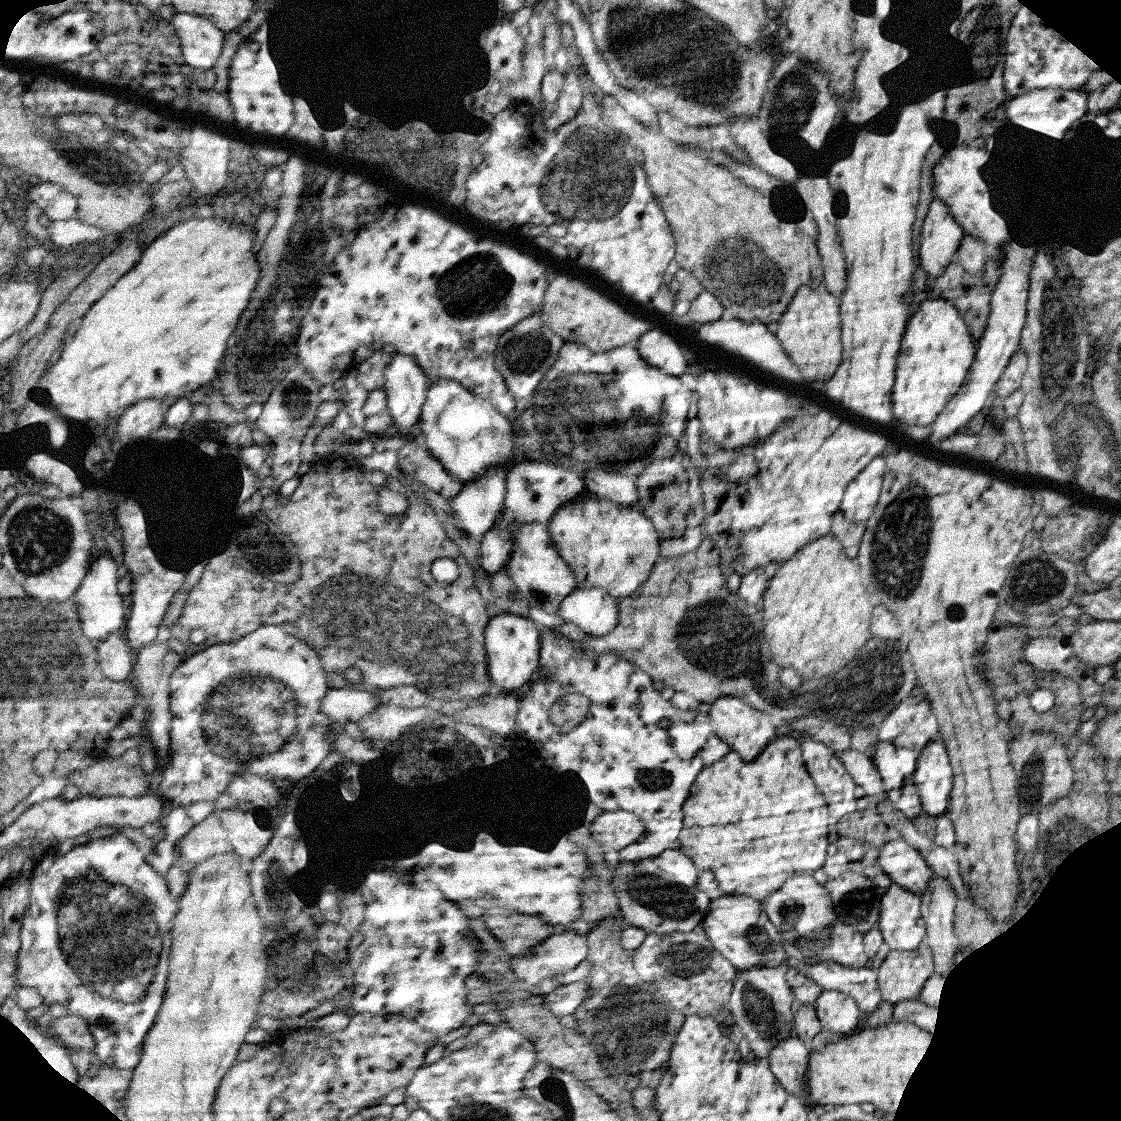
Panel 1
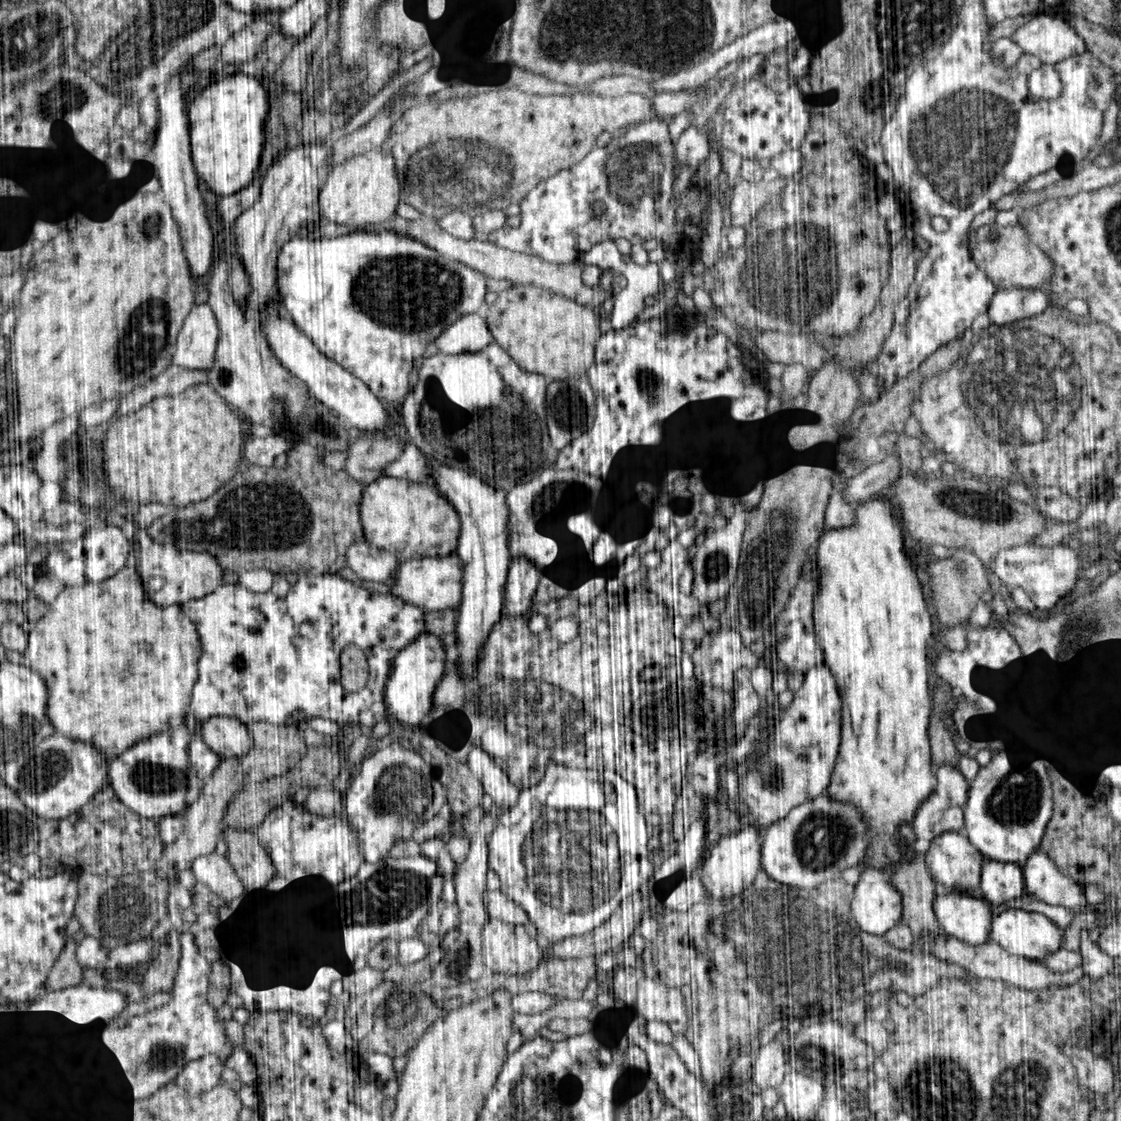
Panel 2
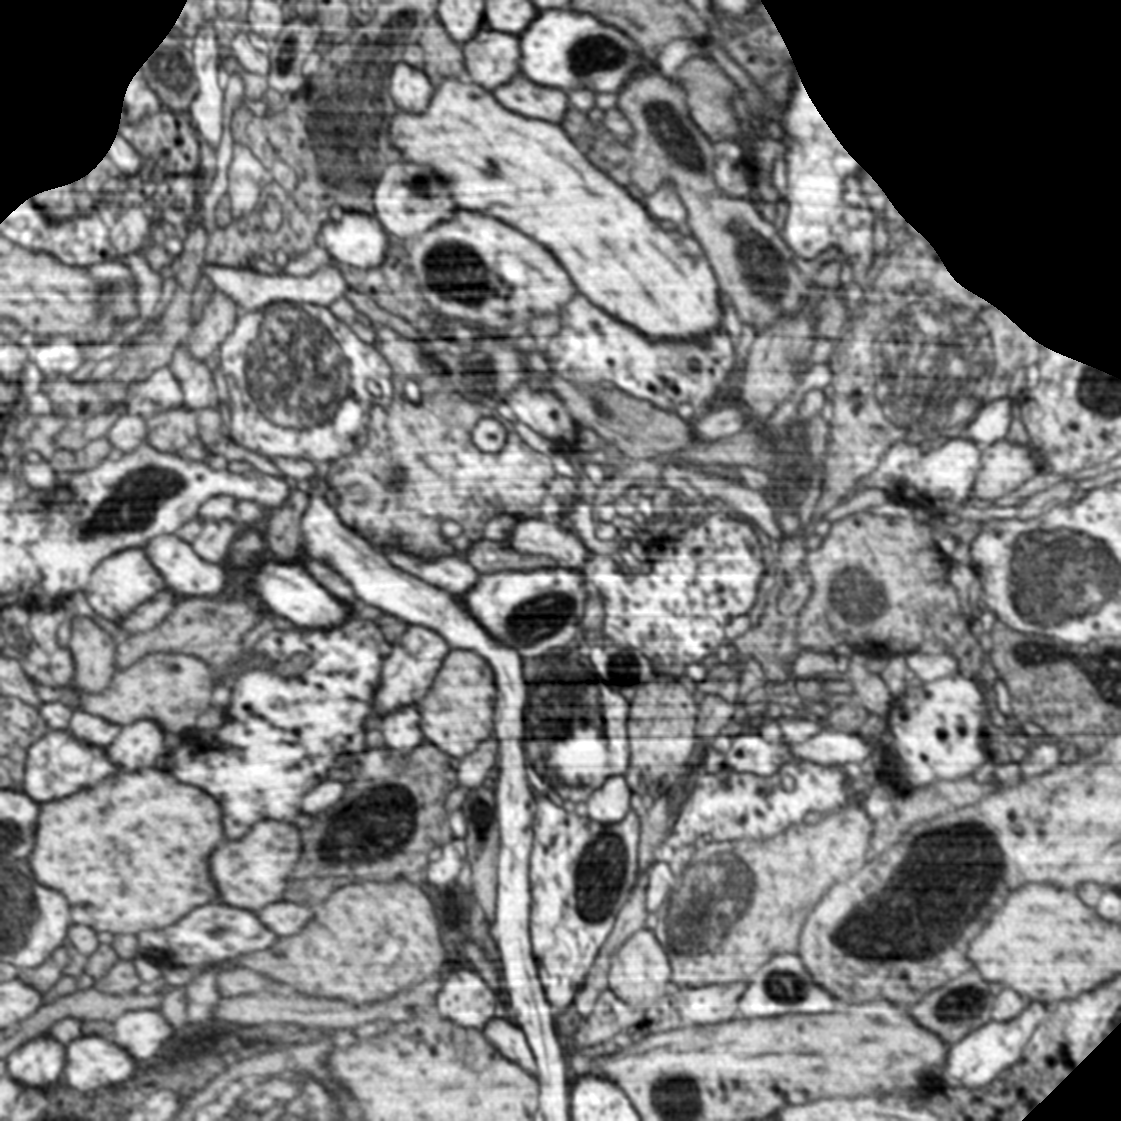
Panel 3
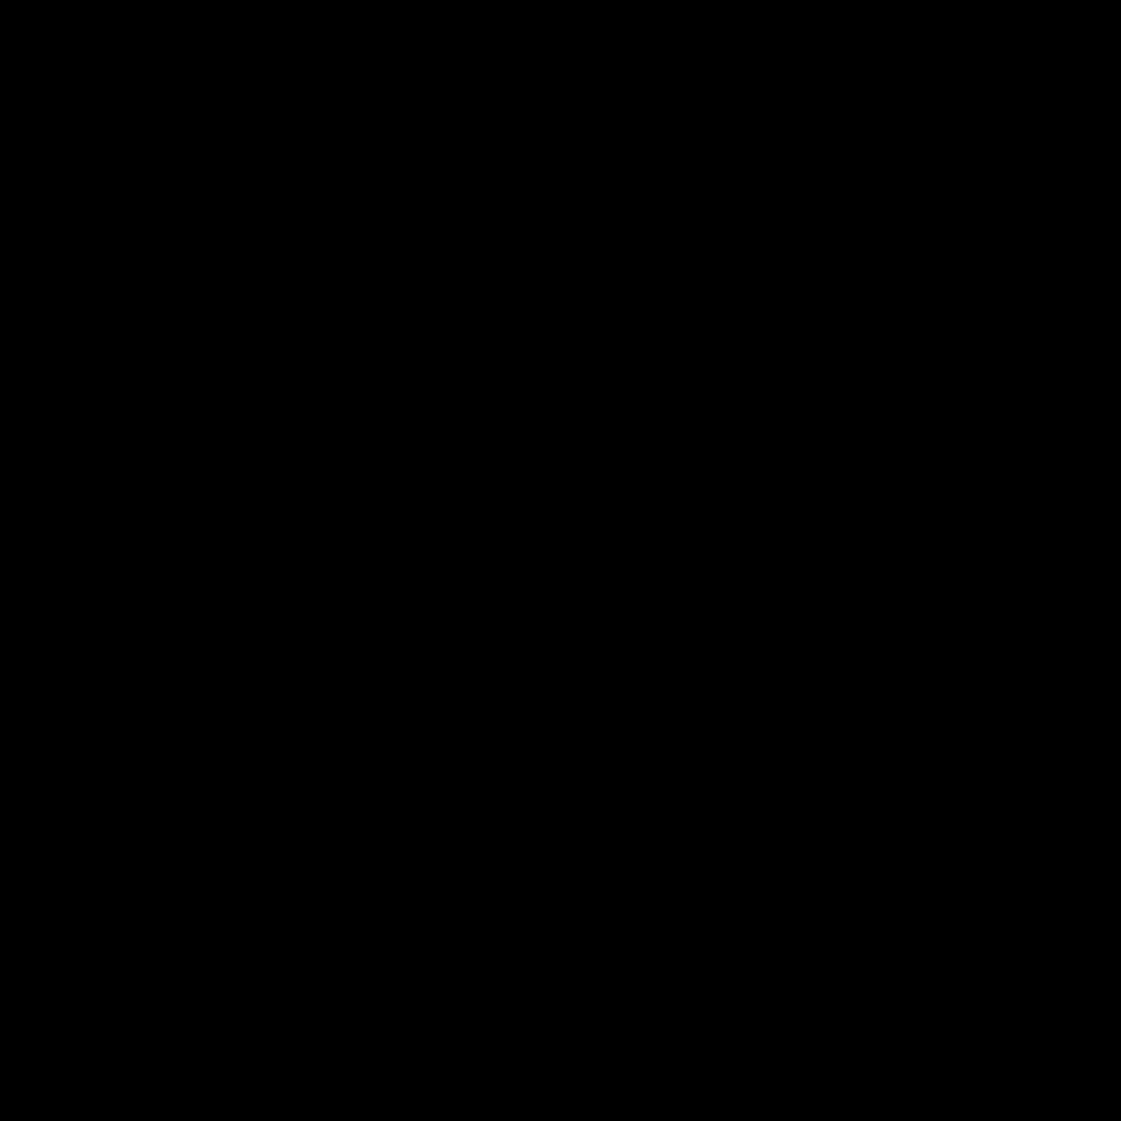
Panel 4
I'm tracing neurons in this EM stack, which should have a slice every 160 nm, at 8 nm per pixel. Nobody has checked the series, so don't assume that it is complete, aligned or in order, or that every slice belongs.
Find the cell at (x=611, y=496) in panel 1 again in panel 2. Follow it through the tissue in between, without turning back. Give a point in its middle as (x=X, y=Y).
(x=410, y=464)

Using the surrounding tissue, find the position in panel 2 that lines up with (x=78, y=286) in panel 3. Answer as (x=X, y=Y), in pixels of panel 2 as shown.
(x=469, y=1085)

